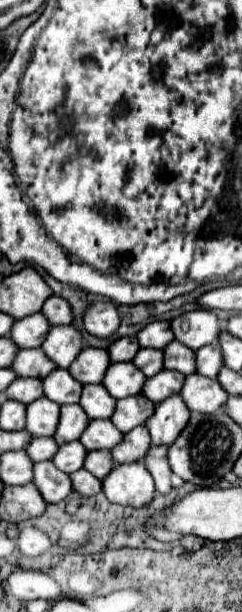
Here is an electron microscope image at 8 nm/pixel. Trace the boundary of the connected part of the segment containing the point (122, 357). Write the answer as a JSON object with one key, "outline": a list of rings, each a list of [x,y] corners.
{"outline":[[[118,338],[108,346],[110,362],[130,362],[138,352],[138,348],[140,346],[136,338]]]}

